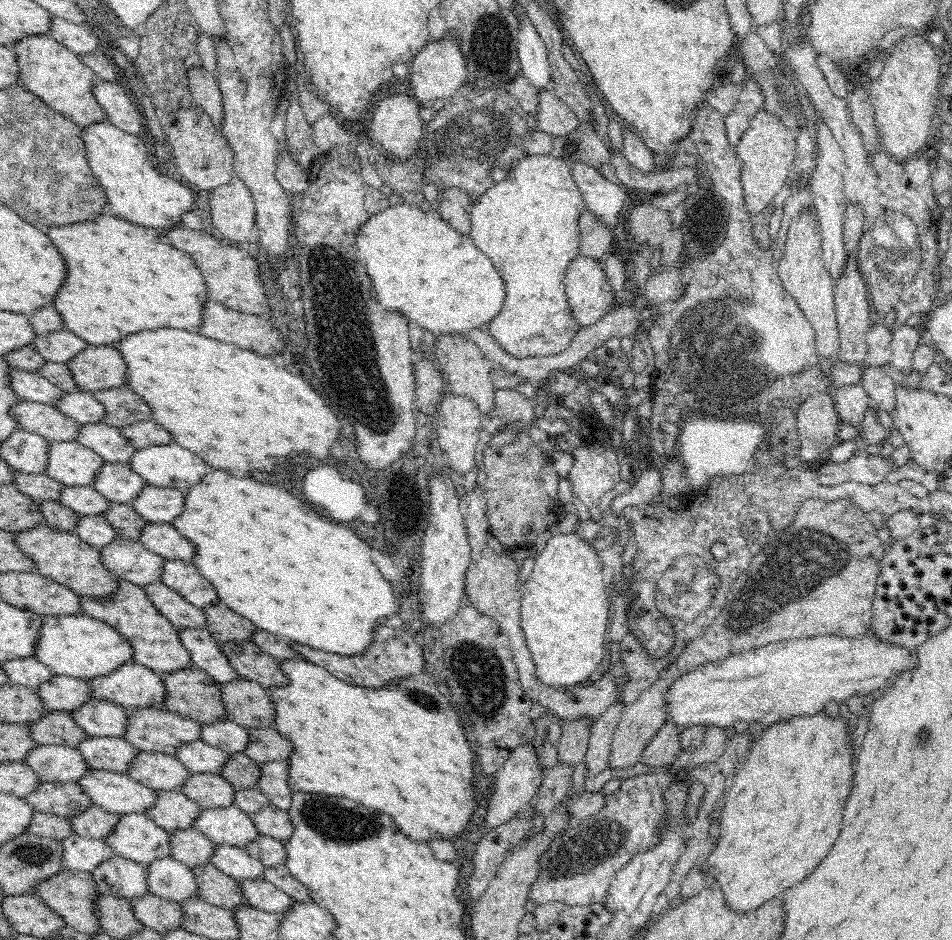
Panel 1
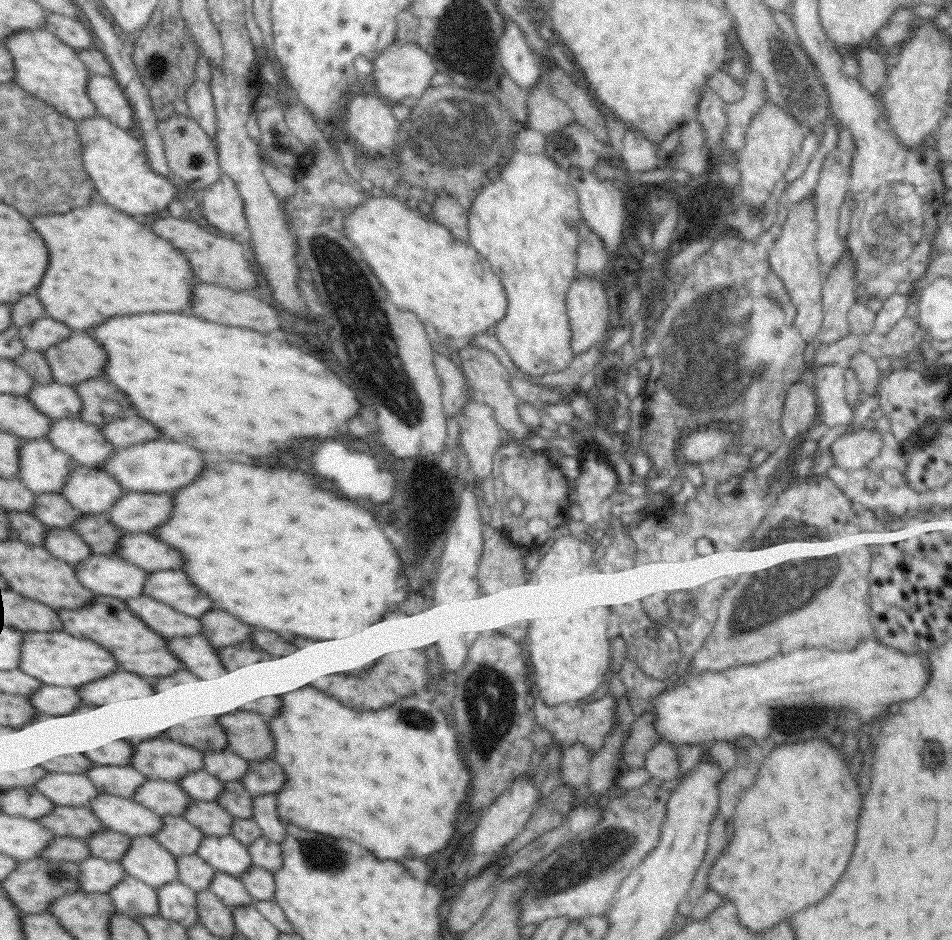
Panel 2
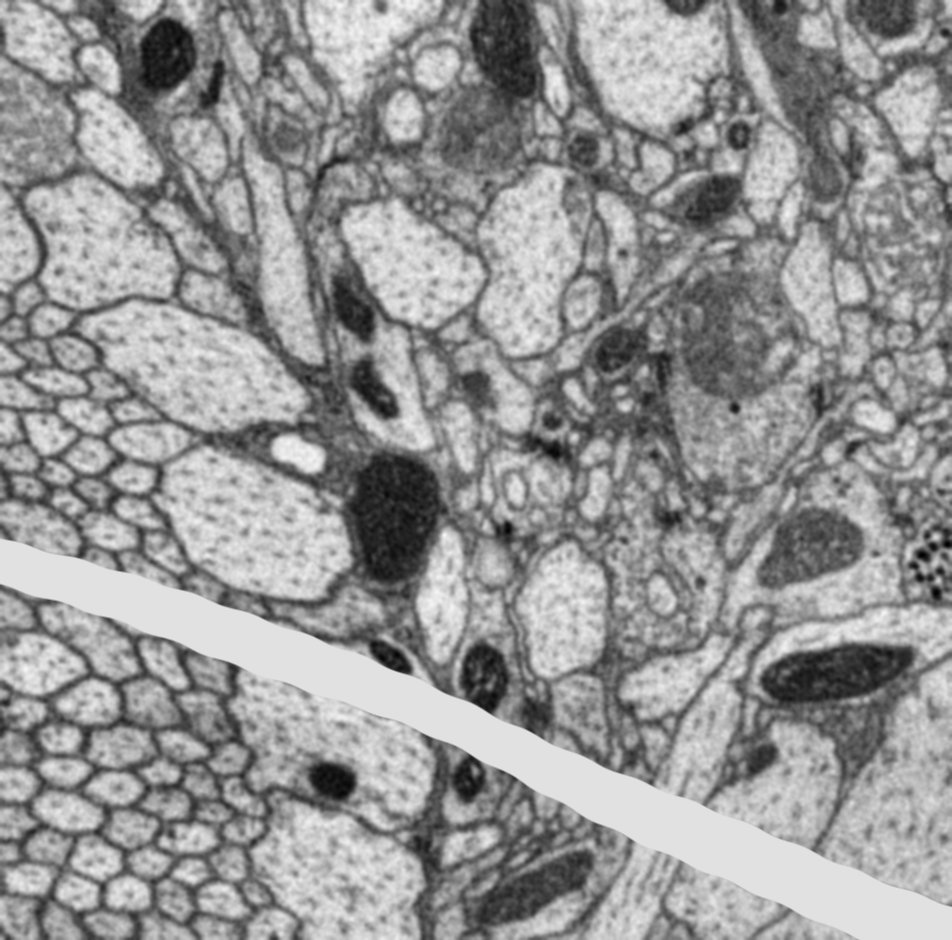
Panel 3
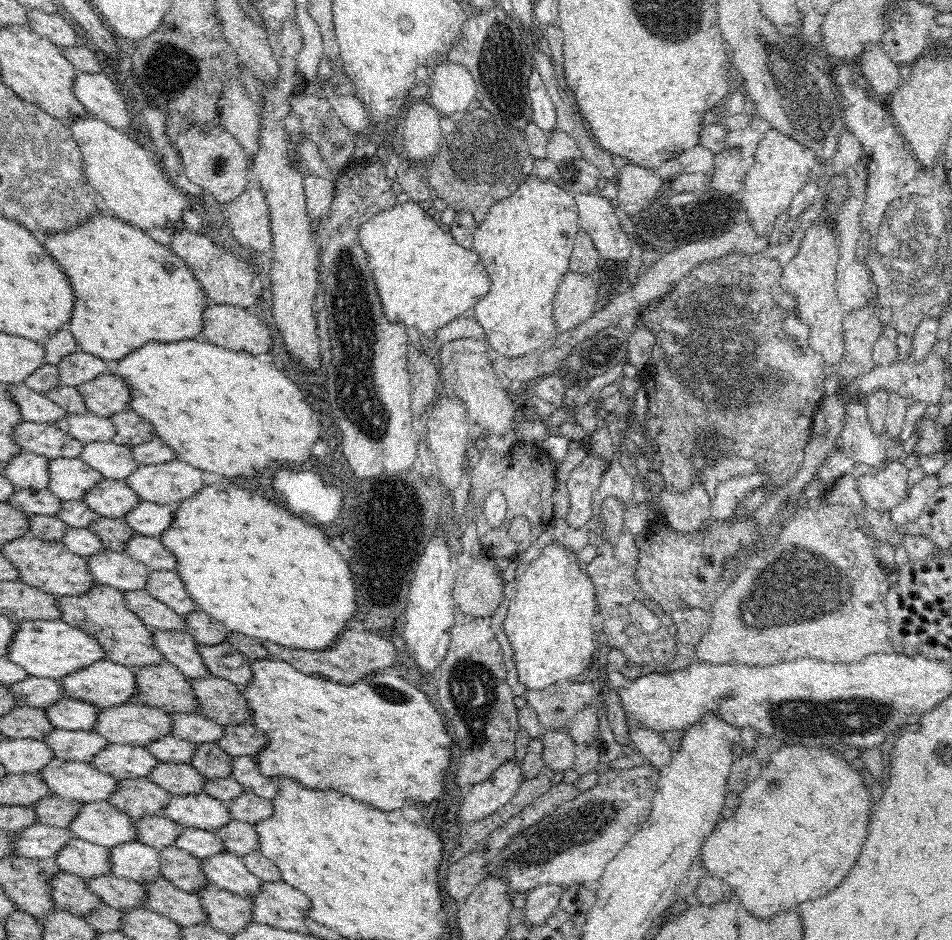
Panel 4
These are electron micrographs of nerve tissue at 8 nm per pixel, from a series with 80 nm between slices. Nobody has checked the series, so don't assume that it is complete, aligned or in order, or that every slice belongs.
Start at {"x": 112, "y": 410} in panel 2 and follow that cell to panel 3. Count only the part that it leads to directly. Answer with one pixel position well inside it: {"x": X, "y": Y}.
{"x": 104, "y": 385}

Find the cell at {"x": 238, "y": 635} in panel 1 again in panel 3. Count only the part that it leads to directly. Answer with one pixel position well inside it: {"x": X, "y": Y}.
{"x": 206, "y": 590}

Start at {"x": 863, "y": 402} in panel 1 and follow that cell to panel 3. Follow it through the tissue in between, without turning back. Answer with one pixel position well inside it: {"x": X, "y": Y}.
{"x": 877, "y": 417}

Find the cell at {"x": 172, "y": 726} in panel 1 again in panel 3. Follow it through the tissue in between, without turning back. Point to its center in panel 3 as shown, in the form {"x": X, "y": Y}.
{"x": 122, "y": 747}

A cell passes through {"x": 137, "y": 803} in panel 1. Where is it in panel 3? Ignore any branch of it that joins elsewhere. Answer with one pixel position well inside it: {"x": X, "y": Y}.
{"x": 62, "y": 810}

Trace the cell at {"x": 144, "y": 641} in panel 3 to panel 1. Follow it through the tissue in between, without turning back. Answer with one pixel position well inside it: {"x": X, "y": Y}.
{"x": 206, "y": 653}

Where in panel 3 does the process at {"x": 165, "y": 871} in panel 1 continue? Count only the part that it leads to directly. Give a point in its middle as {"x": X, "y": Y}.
{"x": 126, "y": 894}

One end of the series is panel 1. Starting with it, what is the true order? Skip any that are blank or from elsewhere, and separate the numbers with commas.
1, 2, 4, 3

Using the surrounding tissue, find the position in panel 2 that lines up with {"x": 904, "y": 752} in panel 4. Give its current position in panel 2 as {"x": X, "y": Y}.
{"x": 890, "y": 750}

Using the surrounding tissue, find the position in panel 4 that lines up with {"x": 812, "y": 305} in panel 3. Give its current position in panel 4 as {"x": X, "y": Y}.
{"x": 815, "y": 318}

